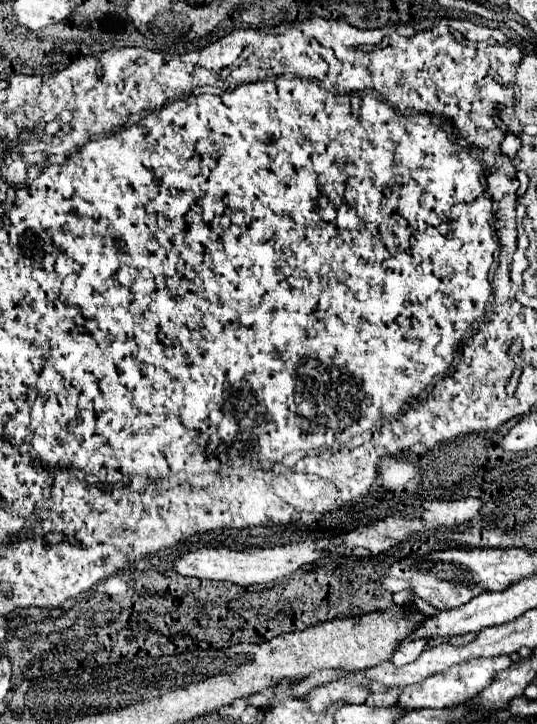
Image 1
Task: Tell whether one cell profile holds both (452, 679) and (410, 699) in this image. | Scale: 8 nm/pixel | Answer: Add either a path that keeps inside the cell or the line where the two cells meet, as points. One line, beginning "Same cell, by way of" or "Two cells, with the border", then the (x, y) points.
Same cell, by way of (411, 702)

